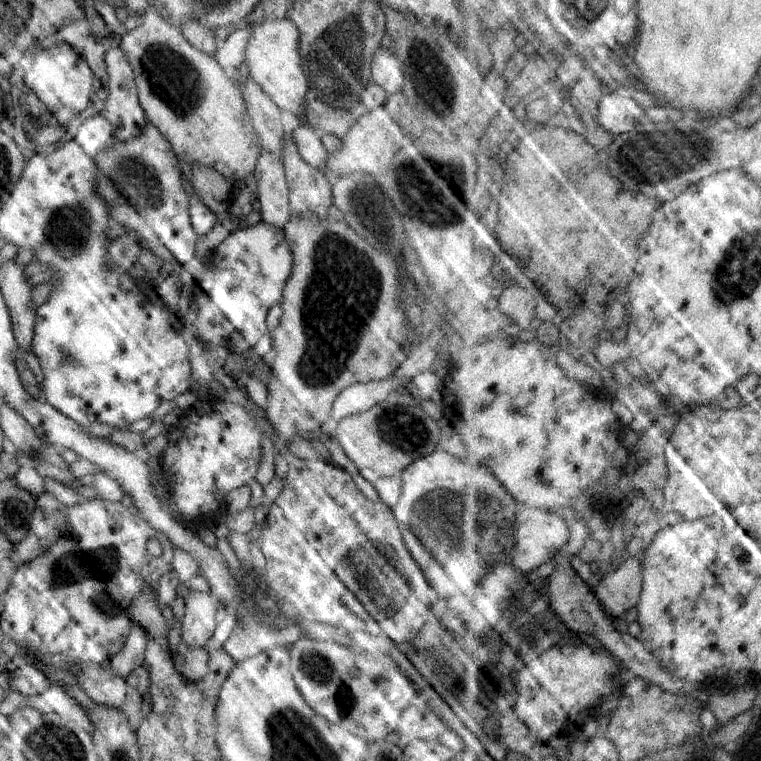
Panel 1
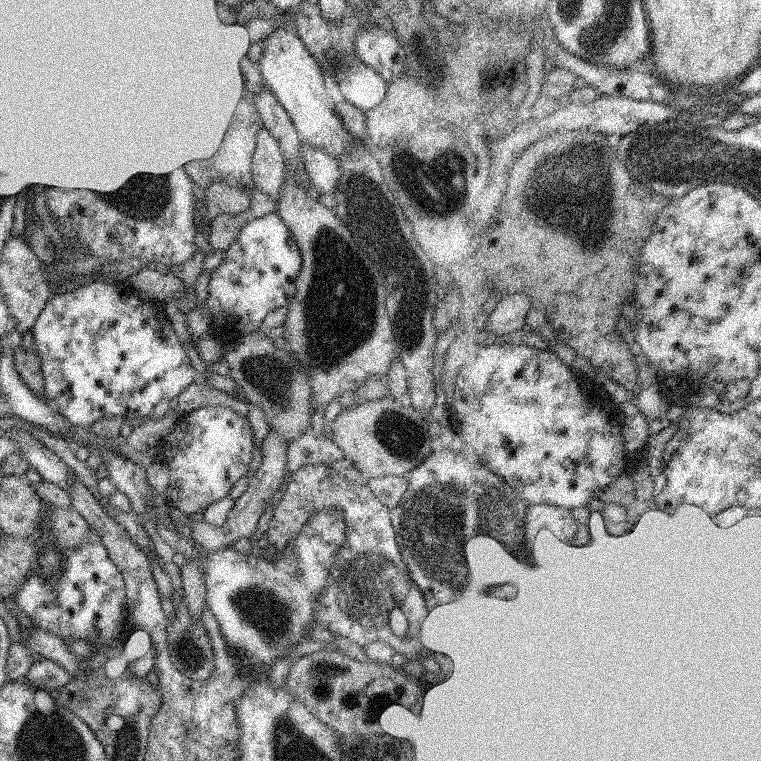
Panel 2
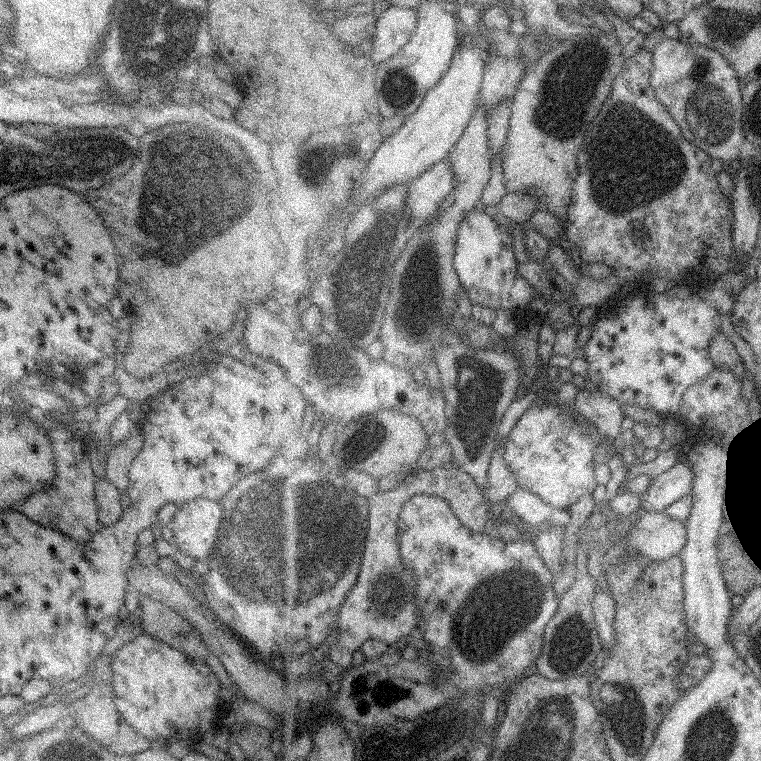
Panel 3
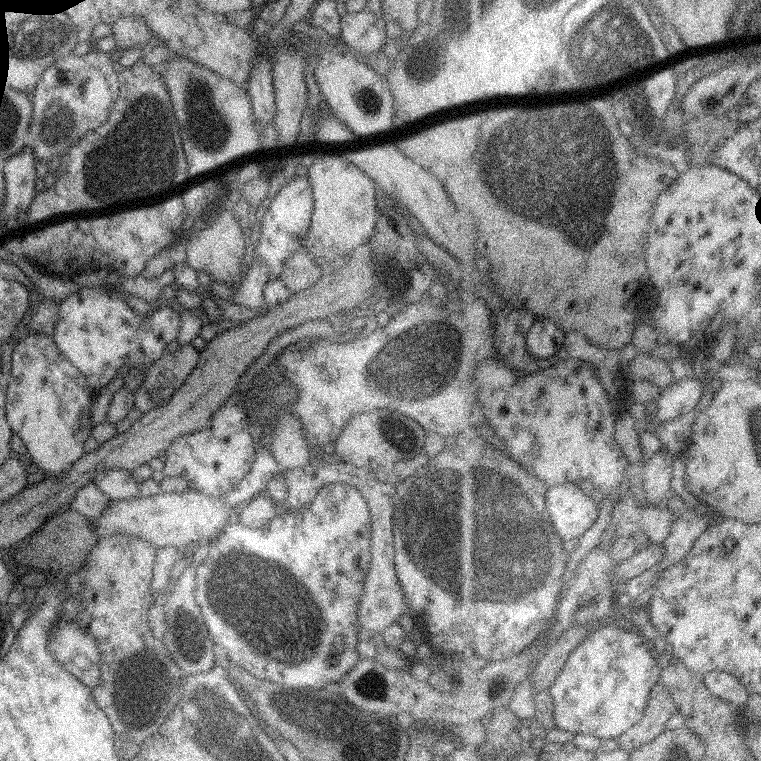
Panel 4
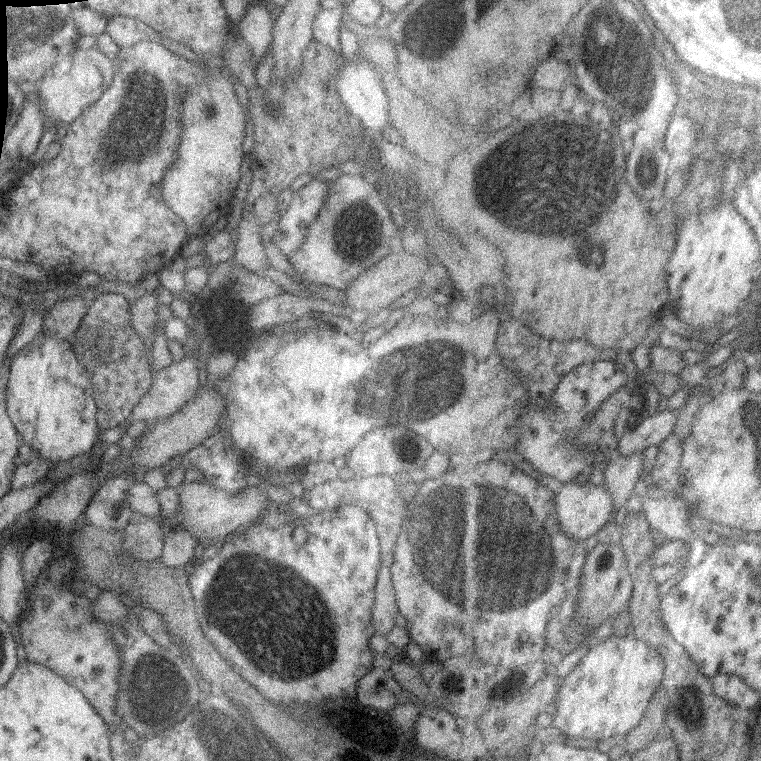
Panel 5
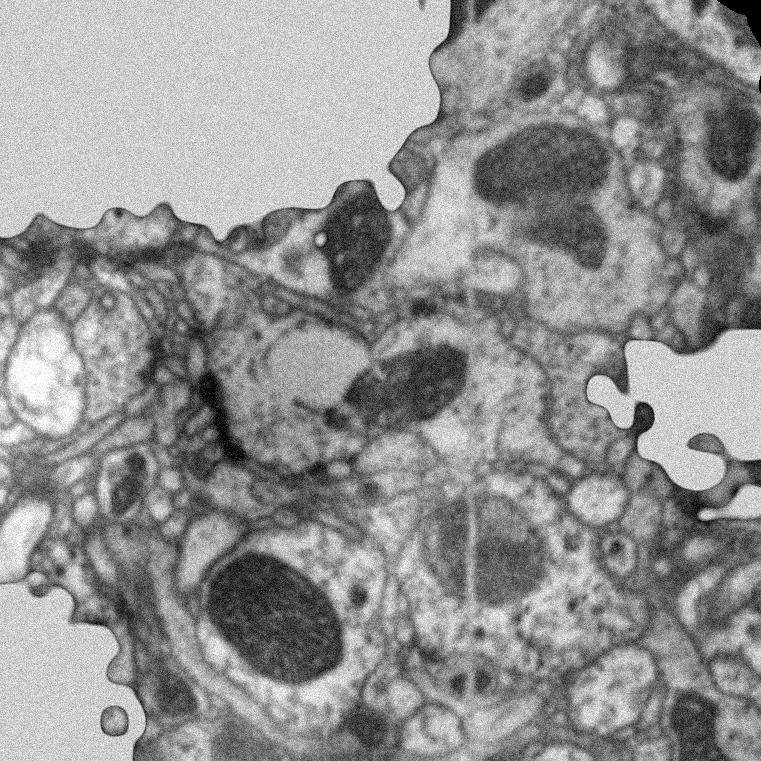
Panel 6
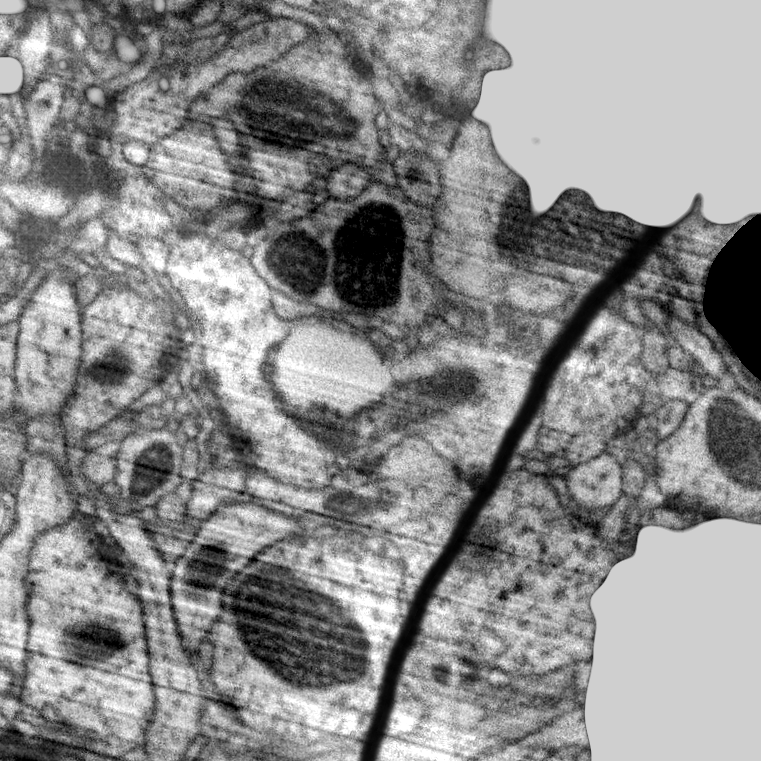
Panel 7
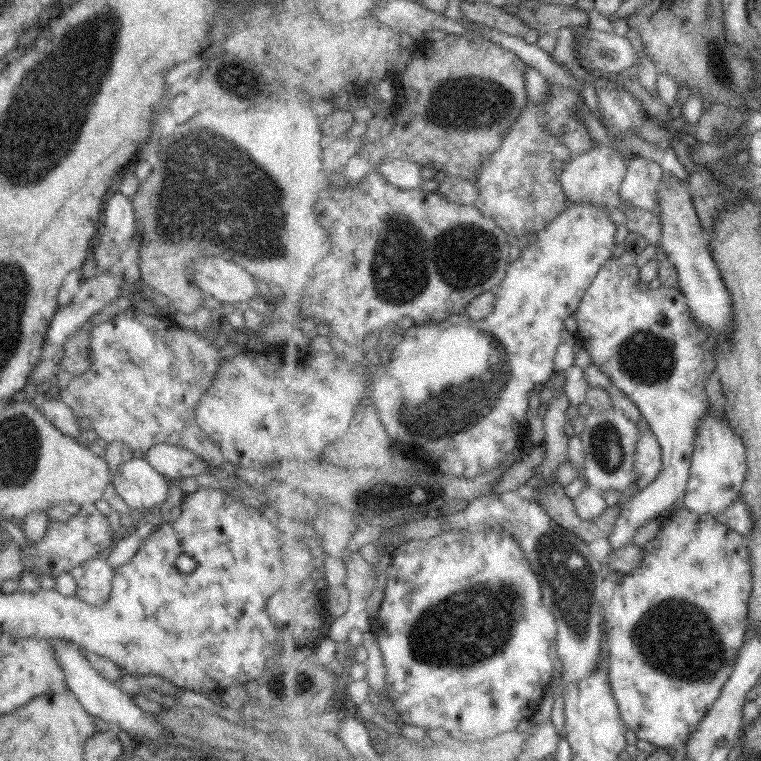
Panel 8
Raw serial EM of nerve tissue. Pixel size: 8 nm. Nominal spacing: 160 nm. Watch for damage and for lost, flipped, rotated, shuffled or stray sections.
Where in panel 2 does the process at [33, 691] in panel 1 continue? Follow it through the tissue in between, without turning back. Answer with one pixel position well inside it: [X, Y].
[44, 675]

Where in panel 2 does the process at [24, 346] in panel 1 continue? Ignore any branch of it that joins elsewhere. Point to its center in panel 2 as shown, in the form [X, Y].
[20, 275]

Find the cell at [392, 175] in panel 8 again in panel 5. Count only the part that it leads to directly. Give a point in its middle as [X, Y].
[305, 204]

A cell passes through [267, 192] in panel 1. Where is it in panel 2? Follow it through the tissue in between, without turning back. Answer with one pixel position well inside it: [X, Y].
[267, 163]

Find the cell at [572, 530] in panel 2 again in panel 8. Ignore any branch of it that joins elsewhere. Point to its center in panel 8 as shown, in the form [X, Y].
[133, 483]

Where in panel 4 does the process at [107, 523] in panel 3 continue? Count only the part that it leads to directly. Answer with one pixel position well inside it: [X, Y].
[658, 471]

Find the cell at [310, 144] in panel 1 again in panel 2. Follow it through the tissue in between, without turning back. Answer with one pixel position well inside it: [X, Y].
[323, 170]

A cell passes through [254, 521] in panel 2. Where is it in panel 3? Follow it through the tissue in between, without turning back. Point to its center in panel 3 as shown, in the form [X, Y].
[550, 543]

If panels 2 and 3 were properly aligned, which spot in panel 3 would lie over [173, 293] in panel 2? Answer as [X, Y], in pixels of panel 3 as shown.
[587, 293]

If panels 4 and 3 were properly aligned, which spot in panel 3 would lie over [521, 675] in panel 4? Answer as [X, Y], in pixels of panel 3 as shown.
[237, 681]

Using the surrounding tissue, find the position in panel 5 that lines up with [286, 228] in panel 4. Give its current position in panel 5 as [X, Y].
[291, 245]

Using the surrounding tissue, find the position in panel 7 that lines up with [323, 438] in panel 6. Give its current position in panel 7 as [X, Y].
[337, 446]

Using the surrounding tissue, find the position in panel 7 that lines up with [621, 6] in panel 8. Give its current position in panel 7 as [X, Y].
[141, 7]

